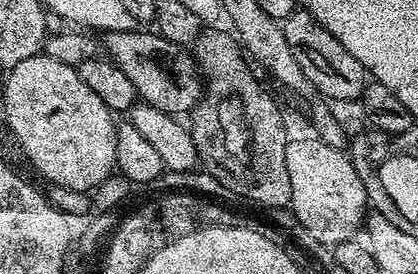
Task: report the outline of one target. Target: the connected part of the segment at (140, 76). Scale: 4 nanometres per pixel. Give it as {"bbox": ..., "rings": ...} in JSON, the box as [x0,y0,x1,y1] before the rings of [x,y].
{"bbox":[102,28,205,115],"rings":[[[134,28],[102,34],[102,52],[113,64],[121,67],[125,75],[129,75],[129,83],[133,83],[136,94],[142,100],[172,115],[190,114],[199,104],[205,88],[195,58],[184,46],[165,39],[158,31],[139,32],[138,28]]]}

